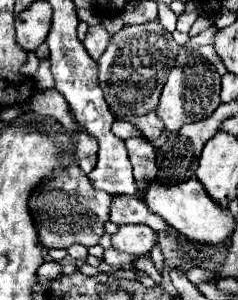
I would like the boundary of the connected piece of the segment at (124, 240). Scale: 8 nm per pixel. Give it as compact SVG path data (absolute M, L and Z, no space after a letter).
M122 225L116 235L112 235L112 247L130 255L146 255L154 247L156 233L144 225Z

